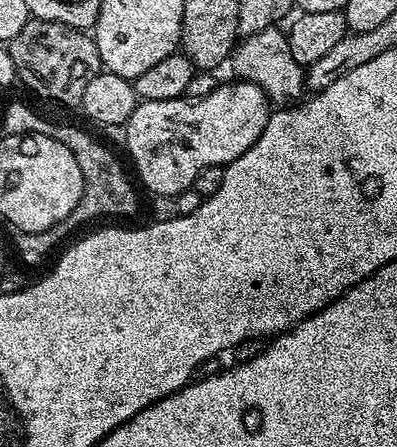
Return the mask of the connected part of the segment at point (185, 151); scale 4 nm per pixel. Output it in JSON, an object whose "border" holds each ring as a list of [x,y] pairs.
{"border":[[[235,78],[231,84],[219,83],[212,90],[212,94],[208,94],[199,100],[192,100],[183,98],[181,100],[165,100],[164,102],[152,102],[151,100],[141,101],[134,108],[134,112],[130,115],[129,120],[124,125],[126,131],[126,148],[130,151],[130,160],[134,163],[134,168],[138,171],[138,176],[142,179],[142,184],[149,191],[148,193],[155,196],[179,196],[185,188],[192,188],[194,186],[194,179],[205,167],[216,167],[218,165],[225,166],[231,164],[236,158],[240,158],[240,154],[244,154],[244,150],[248,150],[256,142],[256,138],[260,138],[260,134],[264,130],[264,126],[270,121],[270,113],[272,111],[272,104],[267,99],[266,94],[260,86],[253,83],[253,81],[245,78]]]}

